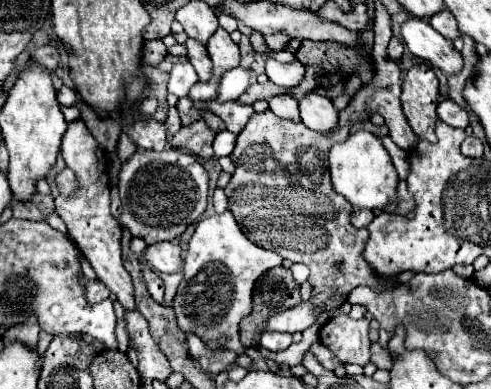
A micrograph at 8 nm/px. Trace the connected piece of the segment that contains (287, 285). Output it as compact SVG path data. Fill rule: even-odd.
M273 267L269 271L265 271L257 283L255 283L255 289L253 289L253 309L247 317L241 319L241 343L245 347L253 347L255 345L255 335L253 331L257 331L257 327L269 317L269 315L275 315L277 311L285 311L293 305L297 305L301 301L301 295L299 295L299 283L293 279L291 275L291 269L285 269L285 267Z

